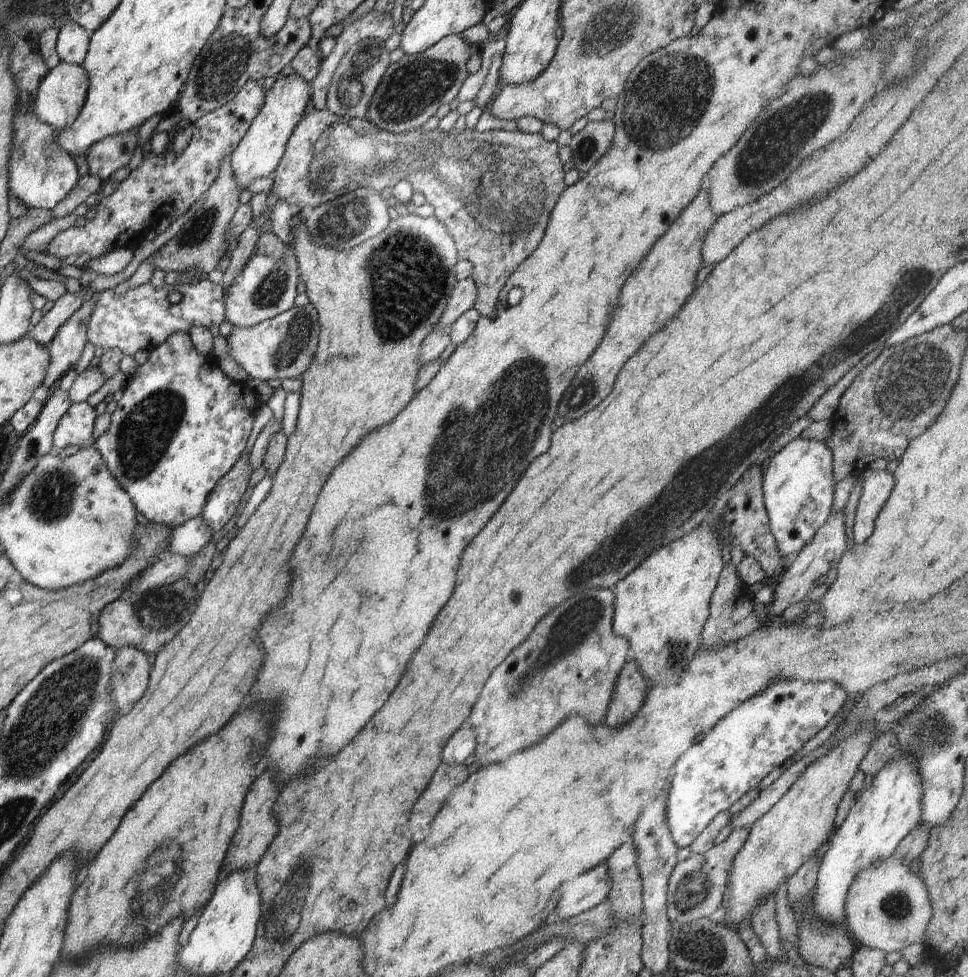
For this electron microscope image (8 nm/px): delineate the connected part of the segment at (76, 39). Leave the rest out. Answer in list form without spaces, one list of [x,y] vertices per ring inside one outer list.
[[[67,21],[59,30],[56,54],[61,62],[82,65],[88,53],[90,34],[76,22]]]

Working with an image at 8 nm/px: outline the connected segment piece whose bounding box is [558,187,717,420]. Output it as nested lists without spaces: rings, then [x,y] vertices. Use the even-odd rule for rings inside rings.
[[[704,187],[626,280],[620,302],[610,316],[606,334],[564,392],[558,404],[558,416],[574,420],[596,408],[606,398],[606,394],[612,392],[612,384],[624,362],[642,346],[650,334],[660,330],[686,304],[694,292],[698,272],[703,268],[702,242],[714,226],[716,218],[708,202],[708,189]]]

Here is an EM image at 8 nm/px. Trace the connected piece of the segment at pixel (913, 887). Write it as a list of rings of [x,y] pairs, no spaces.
[[[892,855],[874,868],[868,868],[854,878],[846,894],[846,922],[849,933],[866,948],[885,954],[898,952],[910,944],[921,944],[926,938],[926,926],[932,918],[928,892],[919,876],[912,874],[900,858]]]

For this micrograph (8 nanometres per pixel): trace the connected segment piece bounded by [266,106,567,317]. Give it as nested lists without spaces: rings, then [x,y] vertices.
[[[312,106],[309,110],[302,116],[302,120],[298,122],[292,136],[288,140],[288,145],[286,146],[286,151],[282,160],[280,160],[280,165],[276,168],[276,171],[272,177],[274,184],[272,184],[272,190],[268,194],[268,200],[266,202],[266,216],[273,212],[274,206],[284,200],[292,208],[299,212],[307,212],[317,208],[323,203],[334,200],[338,196],[344,195],[350,192],[350,190],[356,190],[360,186],[374,188],[377,192],[381,192],[382,189],[388,186],[394,187],[398,185],[401,180],[408,180],[412,184],[412,190],[415,192],[420,192],[424,195],[426,199],[426,211],[429,211],[438,218],[446,232],[452,236],[454,244],[456,246],[458,258],[460,260],[468,260],[472,263],[473,272],[472,278],[476,282],[476,302],[474,302],[474,308],[481,317],[493,317],[496,311],[496,304],[498,304],[498,298],[500,297],[500,292],[502,288],[506,285],[509,277],[514,274],[516,268],[522,265],[522,262],[534,253],[534,250],[538,248],[538,244],[542,241],[544,237],[544,232],[546,231],[546,226],[548,225],[550,214],[558,202],[558,198],[562,195],[562,192],[566,190],[564,178],[565,173],[563,170],[562,162],[559,158],[559,145],[556,141],[548,142],[543,138],[541,133],[530,134],[521,132],[519,129],[513,132],[505,132],[504,130],[490,130],[486,132],[476,132],[476,130],[470,130],[466,128],[461,132],[452,129],[449,133],[441,132],[439,129],[432,130],[430,132],[423,132],[421,129],[414,130],[412,132],[406,132],[406,134],[392,134],[384,130],[376,128],[367,119],[349,119],[340,117],[339,115],[334,115],[330,113],[326,108],[321,110],[315,110]]]

